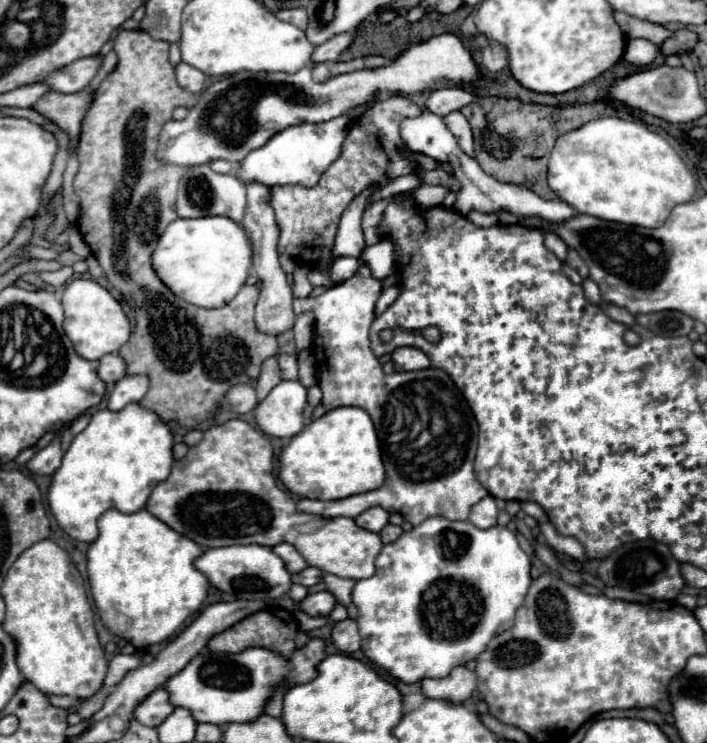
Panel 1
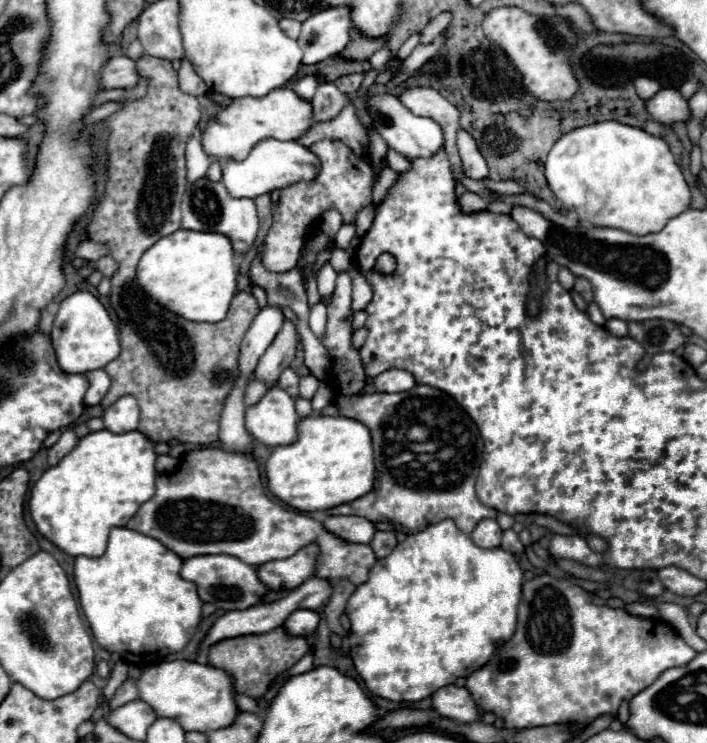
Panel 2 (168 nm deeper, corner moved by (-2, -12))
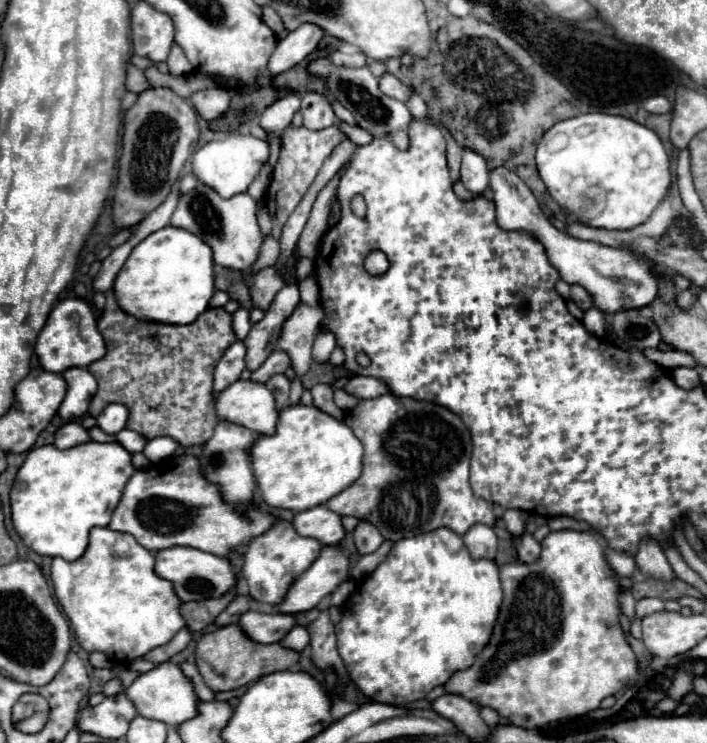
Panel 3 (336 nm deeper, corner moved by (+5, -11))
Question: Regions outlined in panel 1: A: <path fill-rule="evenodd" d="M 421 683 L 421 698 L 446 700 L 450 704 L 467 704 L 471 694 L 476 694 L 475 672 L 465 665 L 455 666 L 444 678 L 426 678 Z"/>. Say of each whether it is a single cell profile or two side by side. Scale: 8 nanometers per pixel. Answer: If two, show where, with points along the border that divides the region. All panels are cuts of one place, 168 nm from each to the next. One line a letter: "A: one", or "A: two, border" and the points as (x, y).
A: one

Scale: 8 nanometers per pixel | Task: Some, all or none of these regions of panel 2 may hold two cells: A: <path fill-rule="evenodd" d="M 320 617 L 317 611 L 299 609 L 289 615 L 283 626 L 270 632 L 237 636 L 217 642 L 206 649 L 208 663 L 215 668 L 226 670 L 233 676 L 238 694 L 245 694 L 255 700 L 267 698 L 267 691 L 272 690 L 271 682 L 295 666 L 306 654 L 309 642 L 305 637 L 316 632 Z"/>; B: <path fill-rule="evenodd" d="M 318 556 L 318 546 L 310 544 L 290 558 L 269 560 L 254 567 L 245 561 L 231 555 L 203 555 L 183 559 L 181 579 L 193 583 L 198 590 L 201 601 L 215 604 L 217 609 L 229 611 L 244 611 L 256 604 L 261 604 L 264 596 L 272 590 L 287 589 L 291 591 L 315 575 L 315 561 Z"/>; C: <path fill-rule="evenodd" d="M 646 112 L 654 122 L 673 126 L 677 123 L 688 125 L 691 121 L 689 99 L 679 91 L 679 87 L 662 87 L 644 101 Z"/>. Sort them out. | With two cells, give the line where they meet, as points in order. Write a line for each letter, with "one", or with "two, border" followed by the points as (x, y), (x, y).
A: two, border (282, 626), (293, 635), (305, 636)
B: two, border (258, 567), (258, 577), (271, 590)
C: one

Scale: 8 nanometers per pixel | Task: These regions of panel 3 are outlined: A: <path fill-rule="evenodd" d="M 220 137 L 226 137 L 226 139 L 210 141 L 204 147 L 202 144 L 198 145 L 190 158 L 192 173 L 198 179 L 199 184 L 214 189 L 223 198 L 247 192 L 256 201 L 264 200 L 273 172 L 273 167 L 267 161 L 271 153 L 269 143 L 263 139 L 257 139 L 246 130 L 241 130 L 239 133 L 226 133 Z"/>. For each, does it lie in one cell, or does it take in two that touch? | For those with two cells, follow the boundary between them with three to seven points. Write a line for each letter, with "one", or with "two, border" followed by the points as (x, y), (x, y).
A: two, border (266, 161), (260, 167), (247, 191)

